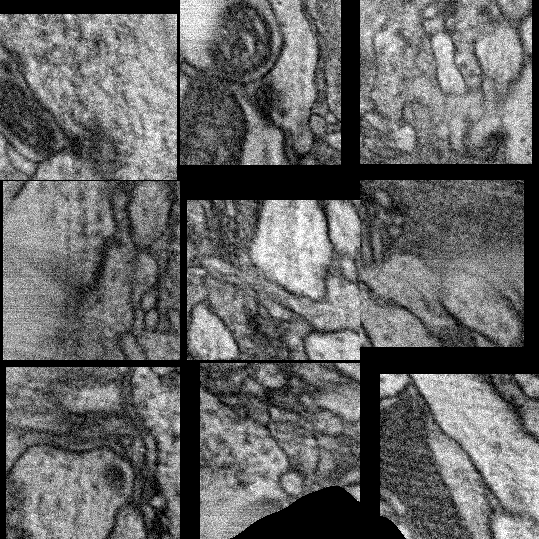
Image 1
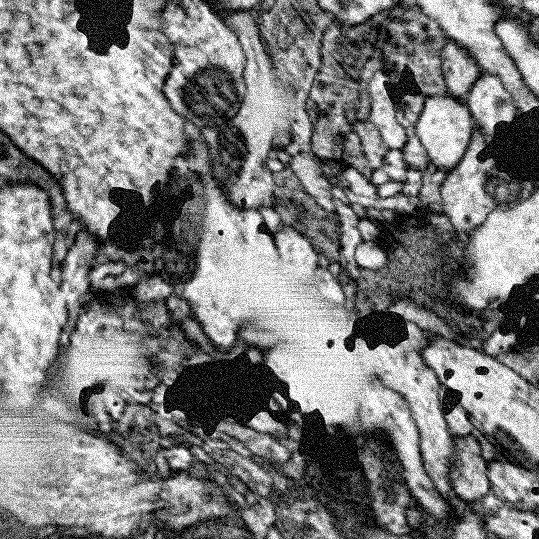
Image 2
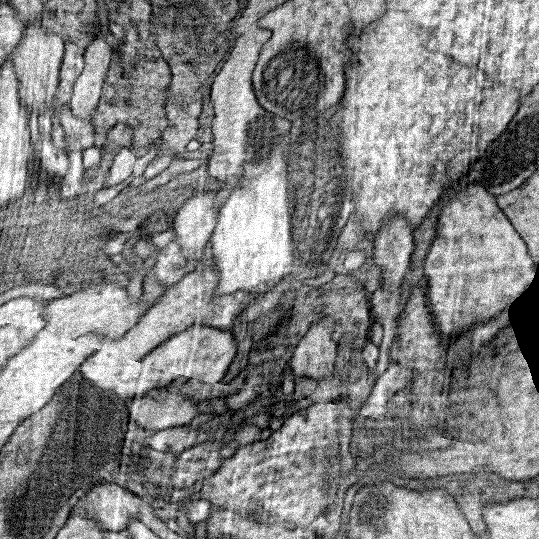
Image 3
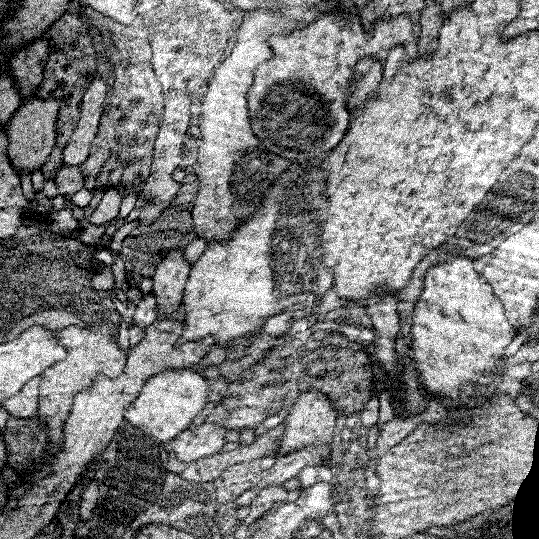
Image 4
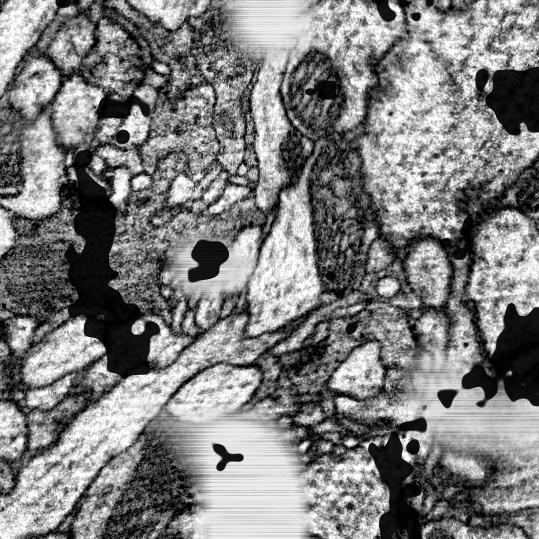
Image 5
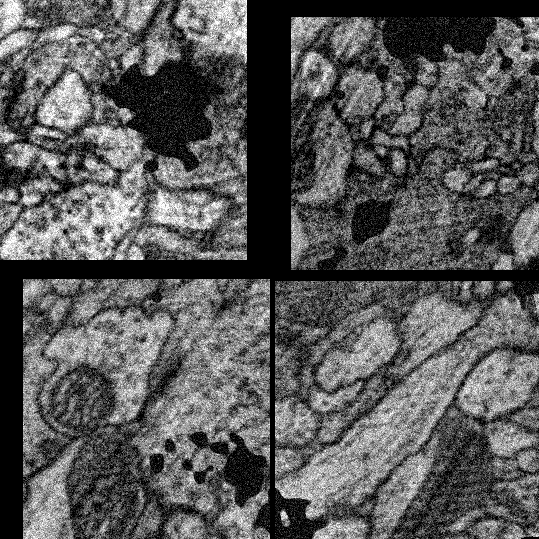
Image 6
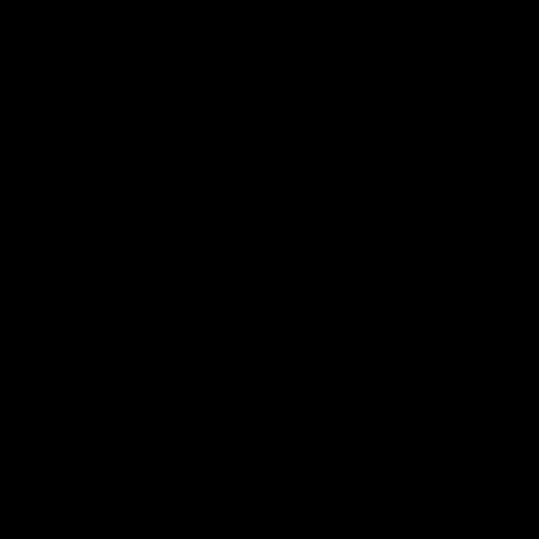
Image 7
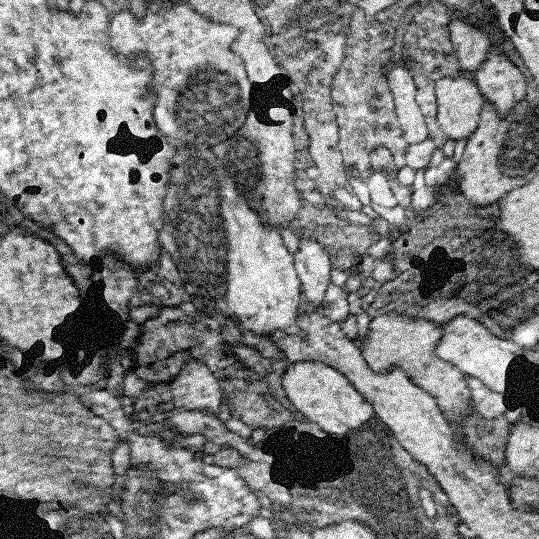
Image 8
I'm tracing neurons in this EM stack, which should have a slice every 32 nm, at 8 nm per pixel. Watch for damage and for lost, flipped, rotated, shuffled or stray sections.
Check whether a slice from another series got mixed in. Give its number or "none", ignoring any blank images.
none

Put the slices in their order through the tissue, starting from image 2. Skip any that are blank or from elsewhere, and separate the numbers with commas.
2, 4, 8, 3, 5, 1, 6

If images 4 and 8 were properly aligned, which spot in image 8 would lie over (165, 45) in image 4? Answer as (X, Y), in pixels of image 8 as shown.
(328, 39)

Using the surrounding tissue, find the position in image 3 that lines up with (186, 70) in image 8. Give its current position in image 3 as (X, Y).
(312, 44)

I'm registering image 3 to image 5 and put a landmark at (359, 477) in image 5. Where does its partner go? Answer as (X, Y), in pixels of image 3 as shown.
(283, 460)

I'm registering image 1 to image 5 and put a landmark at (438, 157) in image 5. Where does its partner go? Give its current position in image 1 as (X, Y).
(132, 109)

